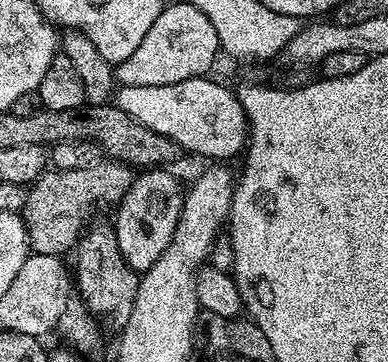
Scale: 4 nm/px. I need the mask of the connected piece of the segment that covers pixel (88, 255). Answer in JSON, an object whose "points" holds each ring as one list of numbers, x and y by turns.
{"points":[[91,224,88,231,83,232,82,238,78,240,76,252,73,254,75,257,72,281,73,284,74,281,78,284,78,293,87,305,83,306,105,328,107,325,114,331,120,331,128,323,128,315,132,315,132,303,138,290,139,274,129,269,126,260,120,255,113,224,93,225]]}

